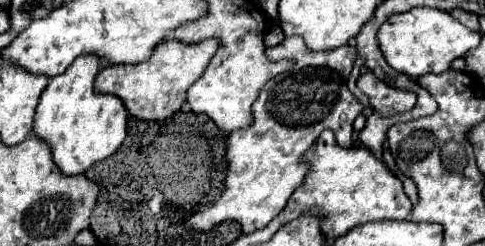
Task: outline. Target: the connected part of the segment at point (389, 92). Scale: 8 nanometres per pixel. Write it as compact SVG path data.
M376 82L372 106L380 114L396 114L396 112L408 112L416 102L416 96L404 90L394 90L390 86L382 86L382 82Z

